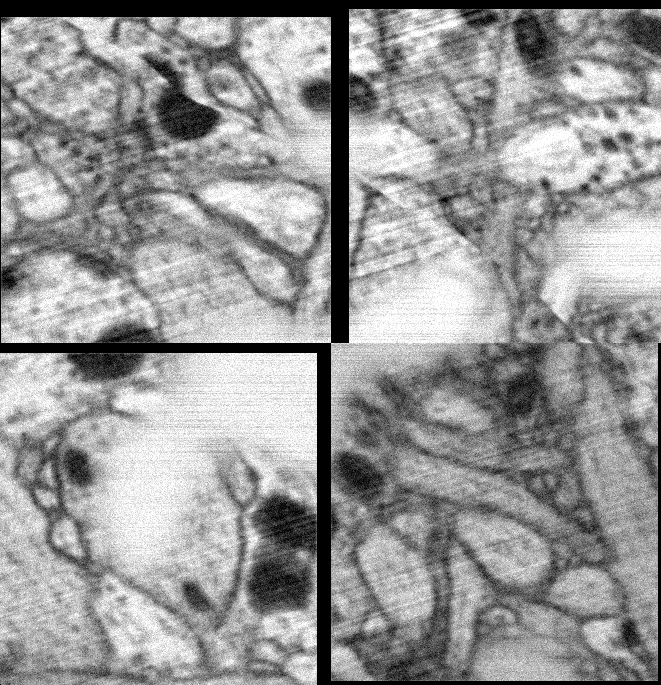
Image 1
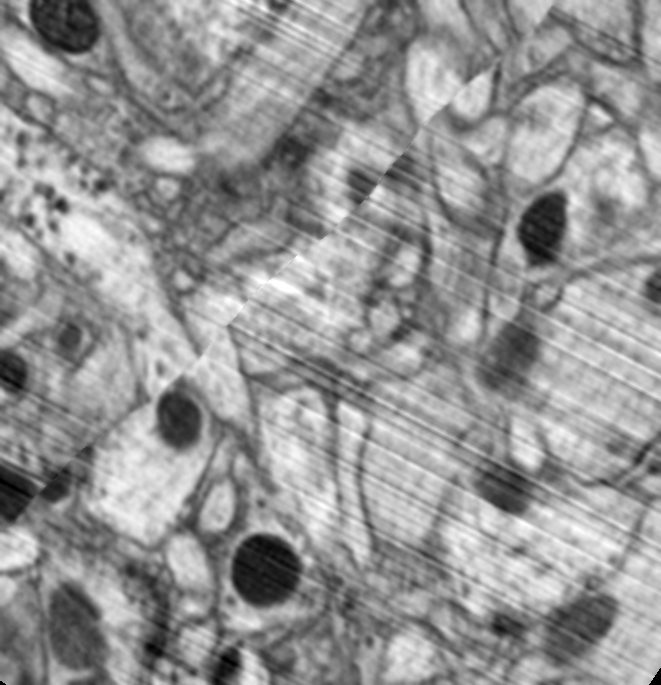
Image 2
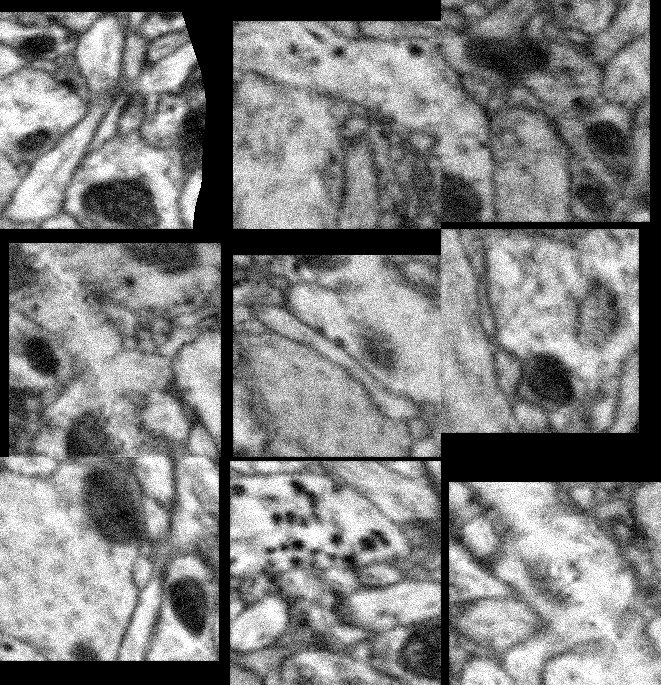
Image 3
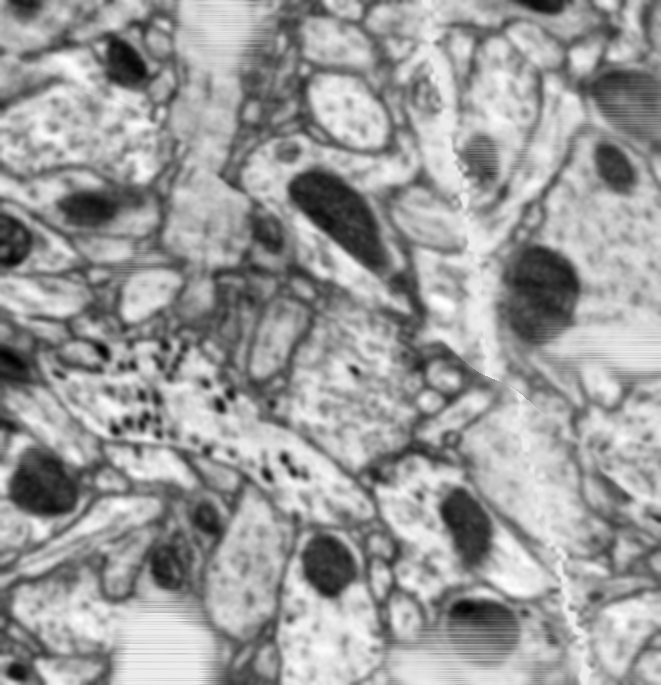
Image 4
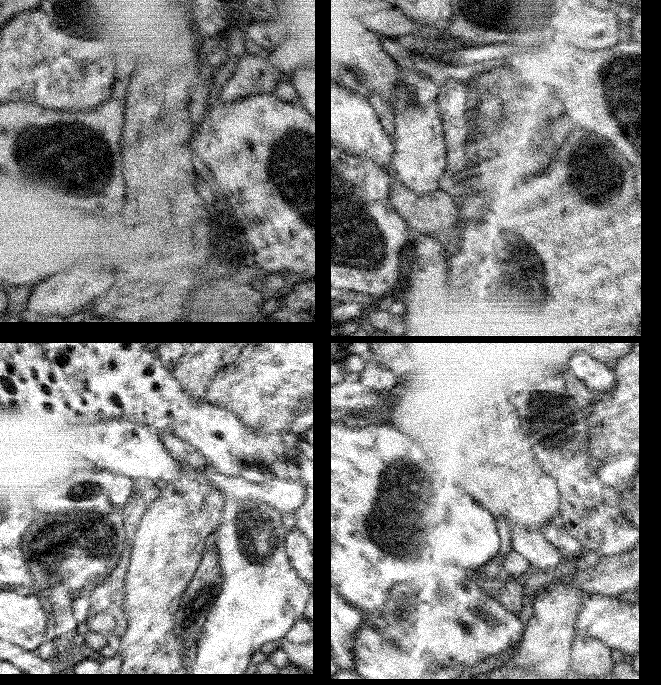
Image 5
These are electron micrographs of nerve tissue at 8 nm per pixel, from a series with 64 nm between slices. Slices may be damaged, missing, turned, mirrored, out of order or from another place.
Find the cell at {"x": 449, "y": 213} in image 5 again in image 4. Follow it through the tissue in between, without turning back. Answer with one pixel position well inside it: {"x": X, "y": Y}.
{"x": 422, "y": 216}

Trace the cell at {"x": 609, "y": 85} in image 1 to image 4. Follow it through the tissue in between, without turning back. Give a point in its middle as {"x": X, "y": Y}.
{"x": 159, "y": 465}

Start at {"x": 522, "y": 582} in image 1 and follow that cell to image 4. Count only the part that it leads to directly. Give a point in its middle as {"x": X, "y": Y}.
{"x": 342, "y": 104}

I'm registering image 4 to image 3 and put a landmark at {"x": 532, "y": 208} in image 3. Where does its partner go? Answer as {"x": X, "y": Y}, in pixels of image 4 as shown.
{"x": 260, "y": 525}

